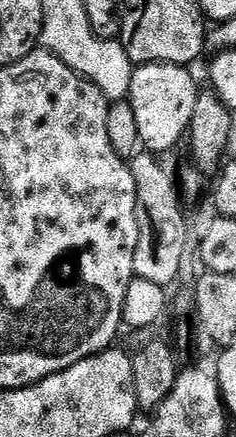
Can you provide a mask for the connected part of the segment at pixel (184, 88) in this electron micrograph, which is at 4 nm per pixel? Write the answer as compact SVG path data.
M139 64L132 74L128 103L136 114L136 127L140 129L142 148L151 154L163 154L178 143L183 143L192 122L192 109L200 84L194 81L189 67L181 64Z

